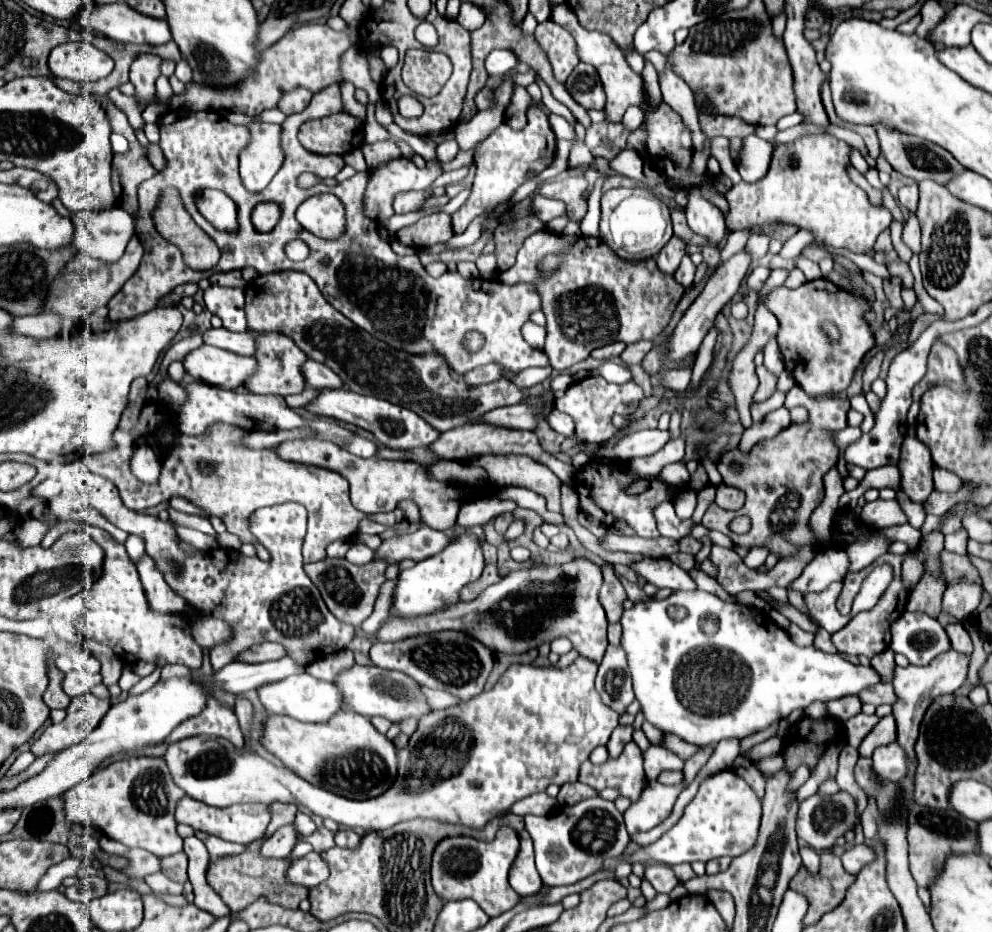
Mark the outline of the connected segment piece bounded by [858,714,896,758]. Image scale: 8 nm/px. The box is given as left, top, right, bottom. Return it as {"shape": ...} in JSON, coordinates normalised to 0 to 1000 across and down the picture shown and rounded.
{"shape":[[[897,766],[897,768],[887,770],[887,775],[885,775],[885,777],[877,783],[877,788],[869,794],[869,798],[867,798],[867,803],[865,803],[865,809],[877,813],[883,800],[901,796],[901,794],[903,794],[903,775],[899,773],[899,766]]]}

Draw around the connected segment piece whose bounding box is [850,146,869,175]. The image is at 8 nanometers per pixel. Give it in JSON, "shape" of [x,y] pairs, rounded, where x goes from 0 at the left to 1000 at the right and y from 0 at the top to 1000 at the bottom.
{"shape":[[[859,157],[857,158],[858,158],[857,174],[868,187],[871,188],[874,185],[876,177],[864,160],[862,160]]]}

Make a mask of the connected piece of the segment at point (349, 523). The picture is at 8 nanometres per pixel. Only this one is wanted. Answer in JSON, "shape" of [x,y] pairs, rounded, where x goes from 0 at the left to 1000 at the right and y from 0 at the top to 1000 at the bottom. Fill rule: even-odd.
{"shape":[[[159,431],[147,433],[141,442],[135,464],[117,461],[115,464],[117,479],[101,487],[101,509],[117,519],[127,545],[147,547],[161,539],[169,539],[173,532],[185,532],[194,536],[196,541],[204,543],[210,552],[216,552],[222,558],[226,558],[230,571],[236,571],[244,579],[244,584],[256,584],[260,599],[266,602],[272,601],[271,592],[250,571],[250,554],[264,543],[300,539],[310,547],[310,573],[304,586],[306,603],[327,601],[329,586],[337,579],[355,577],[365,556],[375,556],[377,560],[383,560],[389,564],[395,564],[401,560],[399,547],[389,552],[377,552],[377,554],[367,554],[365,549],[361,549],[351,534],[351,515],[337,504],[298,498],[298,496],[286,496],[272,481],[250,483],[246,479],[234,476],[236,472],[242,474],[244,468],[248,468],[250,464],[246,464],[244,459],[234,459],[232,455],[214,455],[214,459],[210,459],[212,468],[208,472],[200,472],[198,468],[183,466],[181,481],[177,481],[177,485],[171,485],[163,496],[161,515],[157,519],[139,517],[129,502],[129,494],[133,489],[135,476],[141,468],[155,464],[155,459],[167,453],[169,448],[171,444]],[[198,494],[210,494],[210,498],[216,500],[214,511],[202,509],[202,504],[198,502]]]}

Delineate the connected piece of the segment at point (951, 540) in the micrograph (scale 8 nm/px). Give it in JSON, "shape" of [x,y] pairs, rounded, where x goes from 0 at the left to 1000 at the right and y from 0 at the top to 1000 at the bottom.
{"shape":[[[970,564],[970,567],[964,569],[962,573],[956,573],[956,575],[954,575],[952,588],[954,588],[954,590],[960,590],[960,592],[964,592],[964,594],[974,594],[974,582],[976,582],[976,571],[974,571],[974,567]]]}

